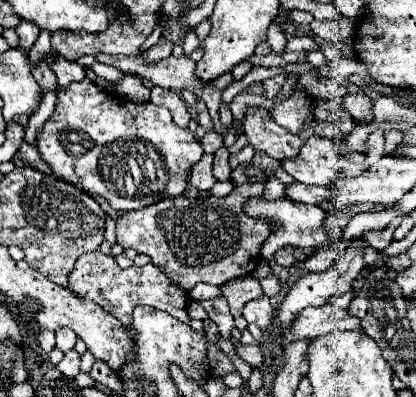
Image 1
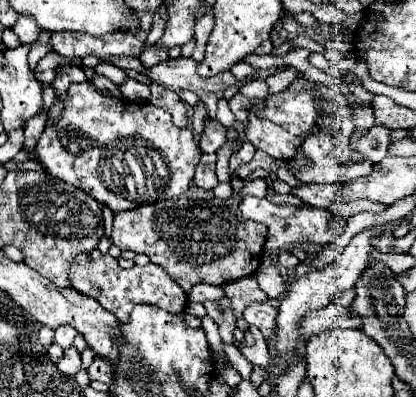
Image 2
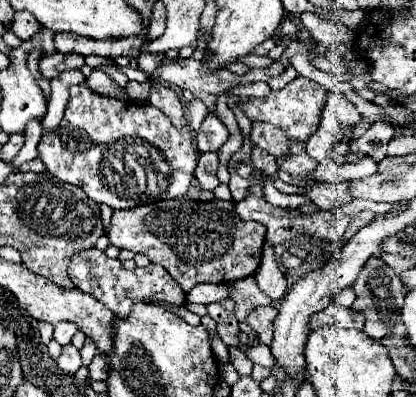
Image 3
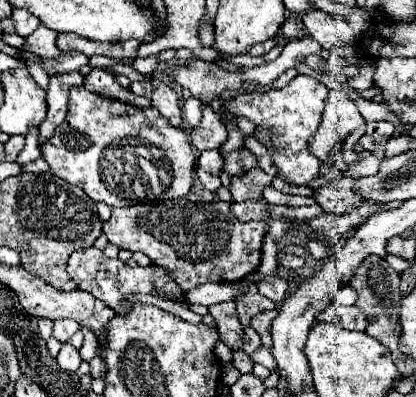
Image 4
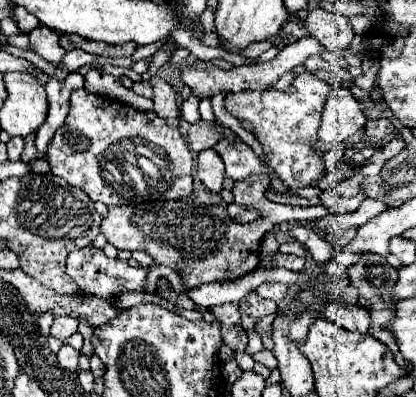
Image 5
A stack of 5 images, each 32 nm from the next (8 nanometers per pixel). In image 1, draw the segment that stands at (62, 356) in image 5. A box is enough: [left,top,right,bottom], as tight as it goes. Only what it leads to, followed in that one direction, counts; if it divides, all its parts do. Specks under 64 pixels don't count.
[56,350,80,378]

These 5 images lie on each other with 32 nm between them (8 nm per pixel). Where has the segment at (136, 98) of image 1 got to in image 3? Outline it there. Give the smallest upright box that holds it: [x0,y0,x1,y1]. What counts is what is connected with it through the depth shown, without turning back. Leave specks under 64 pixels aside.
[126,82,150,100]

